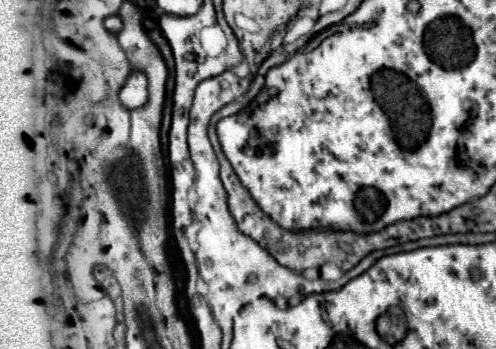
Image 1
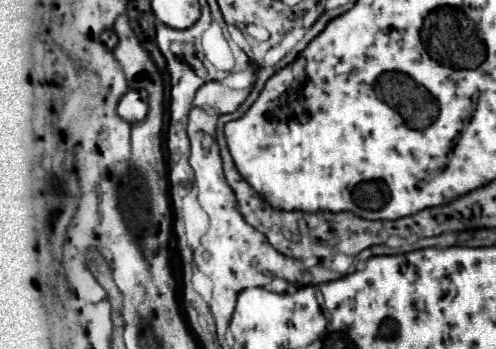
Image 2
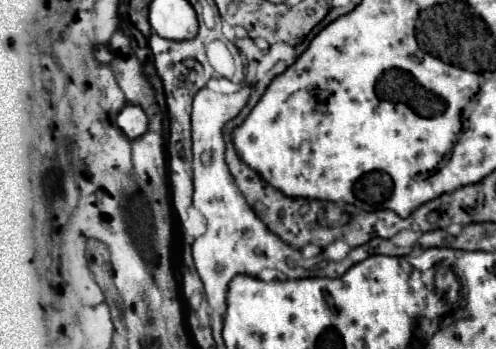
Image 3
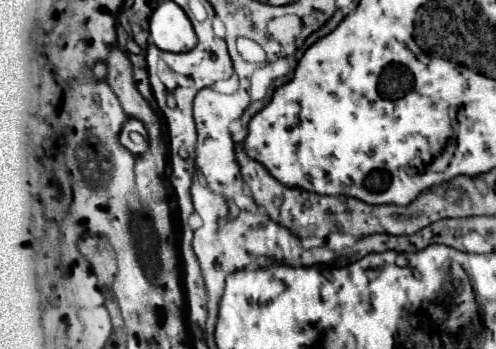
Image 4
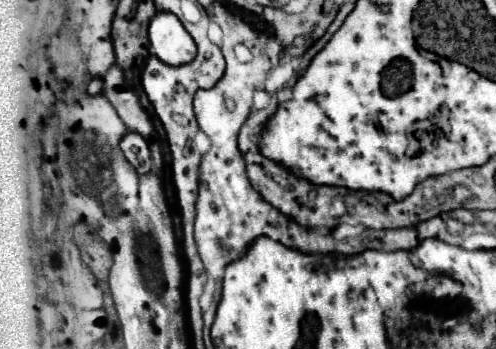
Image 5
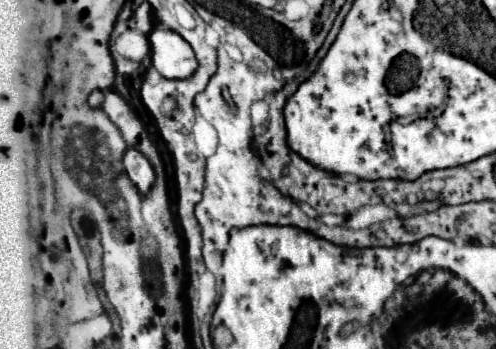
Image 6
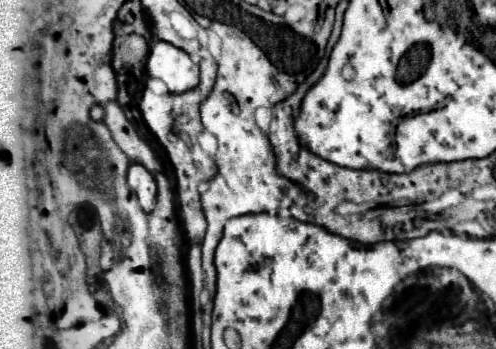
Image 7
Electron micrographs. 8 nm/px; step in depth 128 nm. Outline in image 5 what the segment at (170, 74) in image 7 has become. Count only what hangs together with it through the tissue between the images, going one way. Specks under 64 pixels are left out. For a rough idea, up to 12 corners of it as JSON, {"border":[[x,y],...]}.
{"border":[[170,12],[150,22],[150,52],[168,66],[196,58],[196,44]]}

